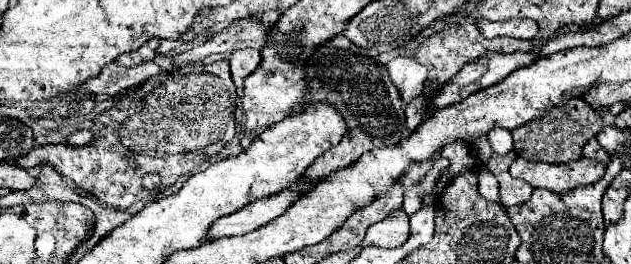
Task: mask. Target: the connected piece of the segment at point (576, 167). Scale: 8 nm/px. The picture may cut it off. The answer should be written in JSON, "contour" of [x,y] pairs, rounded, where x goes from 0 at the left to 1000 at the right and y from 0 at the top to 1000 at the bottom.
{"contour":[[[927,595],[892,625],[819,602],[810,625],[807,655],[819,678],[835,686],[845,708],[861,708],[876,731],[892,731],[949,686],[959,655],[959,625],[949,625],[946,610],[930,610]]]}

